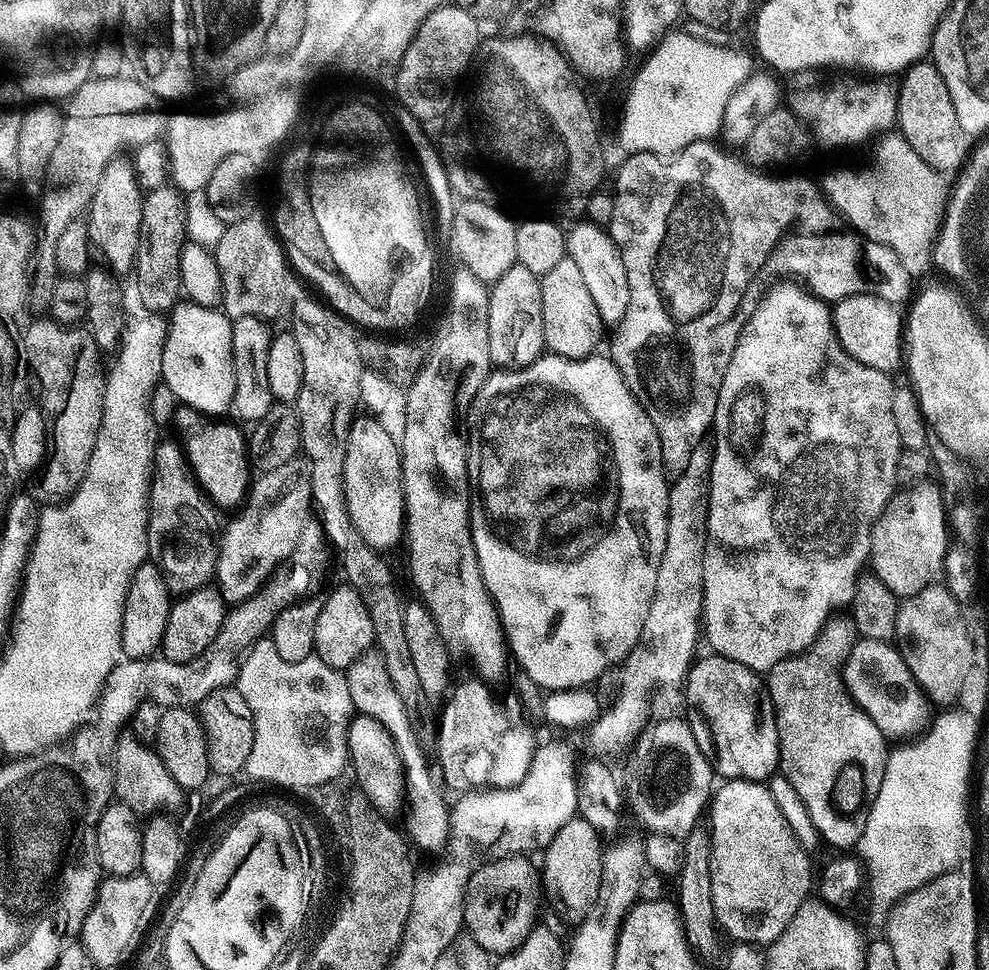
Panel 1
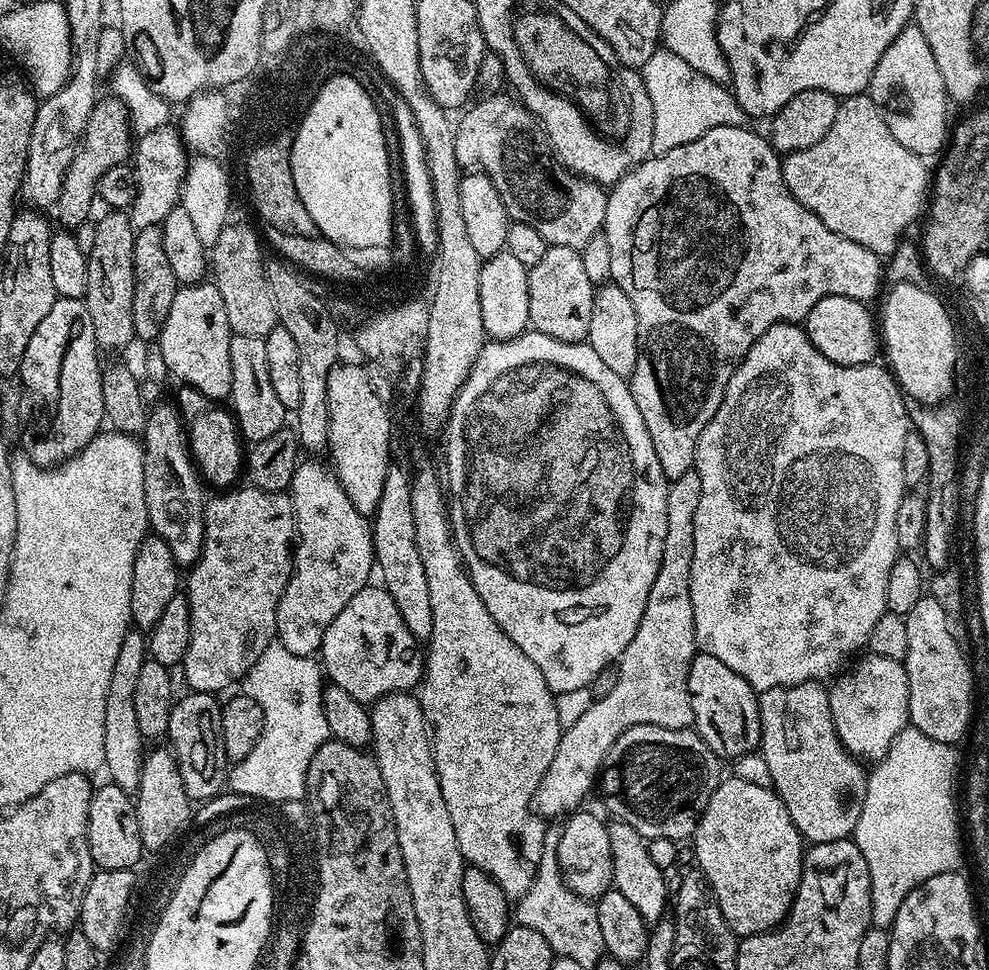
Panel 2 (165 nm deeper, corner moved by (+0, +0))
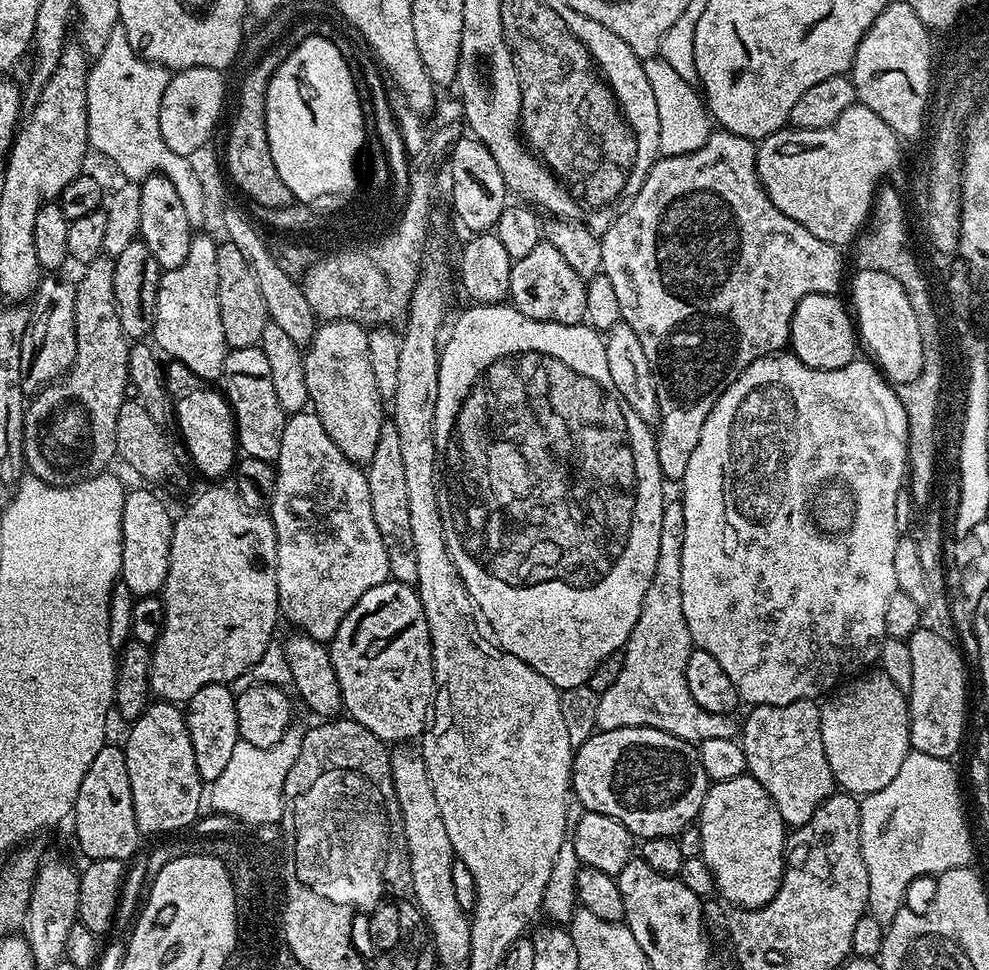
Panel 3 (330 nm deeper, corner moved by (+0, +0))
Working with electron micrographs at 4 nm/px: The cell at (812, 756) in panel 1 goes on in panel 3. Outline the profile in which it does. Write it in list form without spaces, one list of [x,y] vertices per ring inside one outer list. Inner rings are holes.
[[[799,700],[786,706],[770,706],[758,704],[752,712],[742,720],[742,743],[746,754],[747,775],[760,783],[762,790],[770,794],[774,806],[778,806],[778,814],[782,814],[785,825],[799,826],[812,817],[814,810],[826,798],[837,791],[838,785],[830,770],[830,762],[826,762],[826,750],[823,749],[822,730],[820,729],[821,705],[816,700]]]

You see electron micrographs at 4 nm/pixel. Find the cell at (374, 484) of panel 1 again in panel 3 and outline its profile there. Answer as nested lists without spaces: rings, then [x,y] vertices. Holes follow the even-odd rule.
[[[352,320],[321,323],[304,352],[304,369],[311,407],[326,434],[330,434],[334,446],[338,446],[338,450],[342,450],[350,462],[367,466],[370,458],[374,458],[378,434],[382,434],[386,404],[381,399],[371,369],[365,325],[355,324]]]

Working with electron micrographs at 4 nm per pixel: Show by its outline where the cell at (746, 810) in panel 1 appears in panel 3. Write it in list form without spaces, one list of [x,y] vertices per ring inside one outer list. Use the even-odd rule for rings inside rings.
[[[742,775],[729,780],[717,780],[711,785],[702,802],[698,817],[701,832],[701,852],[704,865],[712,872],[715,891],[720,891],[736,908],[761,908],[778,894],[778,886],[784,877],[784,857],[786,855],[786,825],[778,806],[762,790],[754,777]]]

